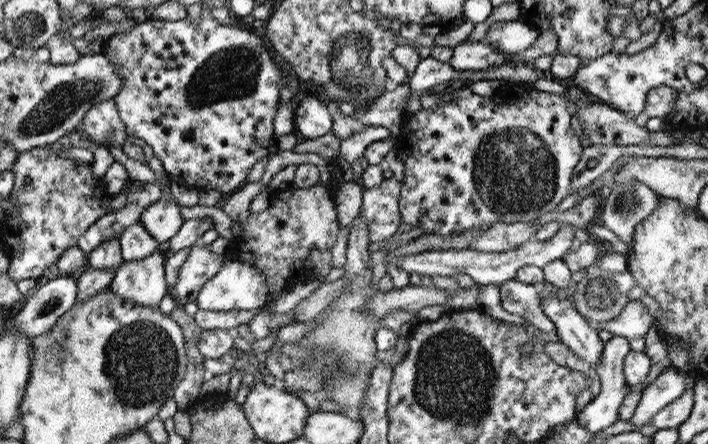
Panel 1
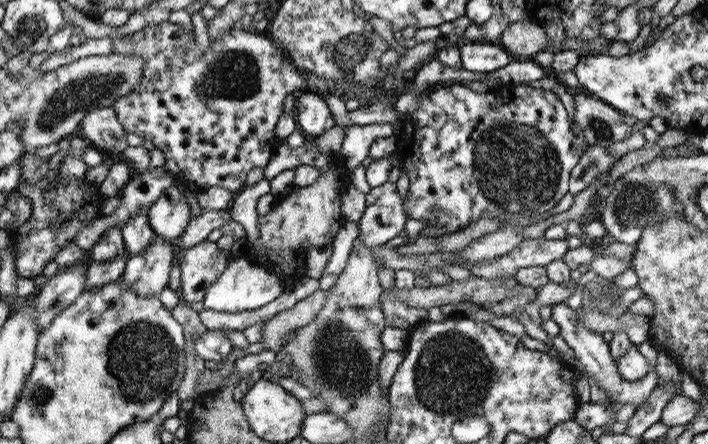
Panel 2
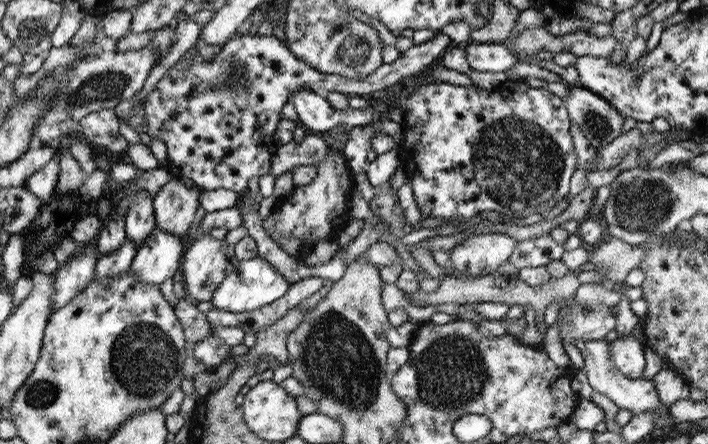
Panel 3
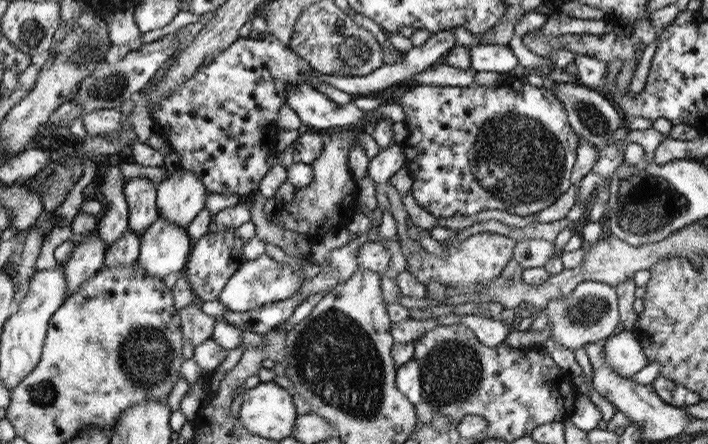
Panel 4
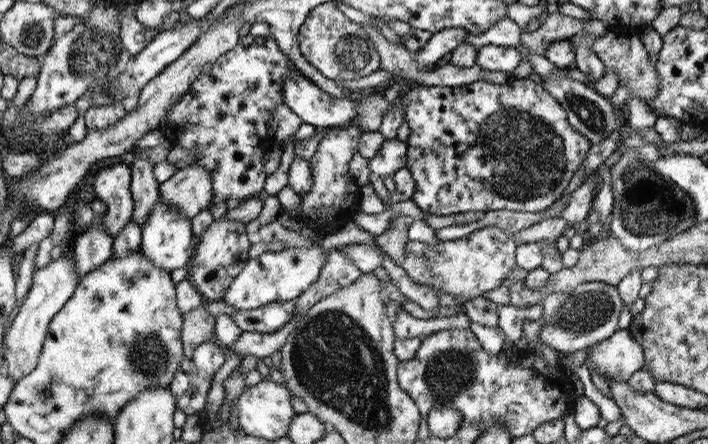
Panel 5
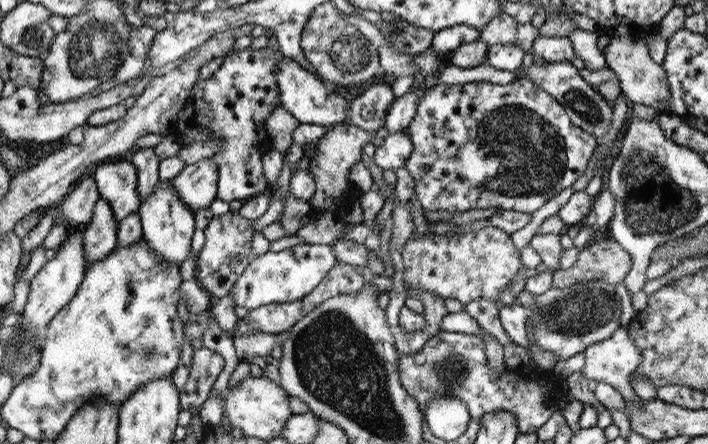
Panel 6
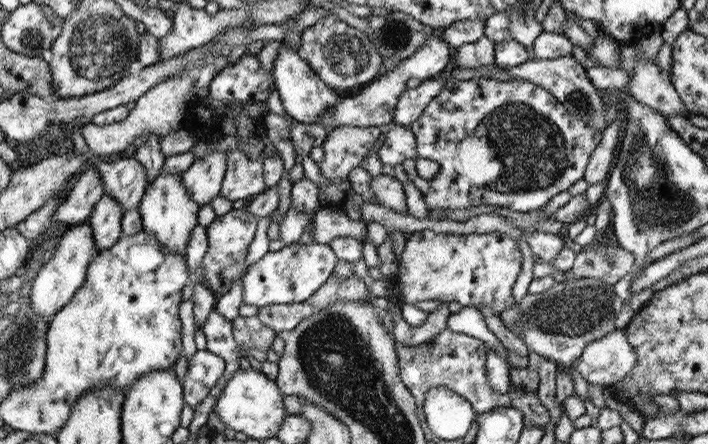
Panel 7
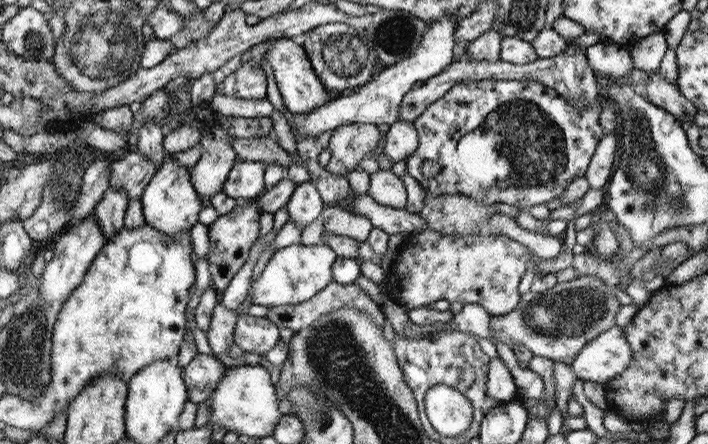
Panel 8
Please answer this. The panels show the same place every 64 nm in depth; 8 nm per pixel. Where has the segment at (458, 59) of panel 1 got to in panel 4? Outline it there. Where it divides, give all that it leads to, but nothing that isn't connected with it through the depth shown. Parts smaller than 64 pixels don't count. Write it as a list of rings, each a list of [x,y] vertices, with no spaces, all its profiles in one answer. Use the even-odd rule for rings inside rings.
[[[495,44],[469,48],[469,58],[471,58],[473,72],[499,72],[499,74],[503,74],[503,72],[513,70],[519,64],[519,60],[515,58],[515,54],[509,46],[495,46]]]

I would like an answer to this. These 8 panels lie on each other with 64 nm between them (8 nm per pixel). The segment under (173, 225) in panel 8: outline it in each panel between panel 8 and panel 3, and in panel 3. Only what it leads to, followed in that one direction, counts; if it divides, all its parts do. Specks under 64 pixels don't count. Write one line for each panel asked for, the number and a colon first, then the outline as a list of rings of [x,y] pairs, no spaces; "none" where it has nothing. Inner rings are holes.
3: [[[153,228],[151,236],[141,244],[135,258],[131,260],[129,270],[145,284],[161,284],[181,268],[181,256],[187,250],[183,238],[163,234]]]
4: [[[157,214],[155,222],[141,236],[139,258],[135,262],[145,268],[147,276],[163,280],[167,274],[185,268],[191,246],[193,240],[187,236],[187,230],[163,222]]]
5: [[[157,196],[157,202],[151,210],[151,216],[145,220],[141,228],[141,254],[155,266],[163,270],[177,270],[189,266],[189,260],[195,254],[193,244],[193,232],[191,232],[191,220],[181,218],[175,210],[167,208],[161,198]]]
6: [[[157,182],[153,194],[143,204],[139,204],[137,214],[141,220],[145,246],[161,260],[181,266],[183,260],[189,258],[191,236],[195,232],[195,212],[191,212],[191,208],[183,204],[183,200],[179,200],[179,196],[173,192],[169,182]]]
7: [[[159,174],[147,188],[145,194],[141,198],[141,202],[137,204],[137,212],[141,218],[141,226],[143,232],[153,236],[155,242],[171,254],[183,256],[187,252],[187,244],[189,244],[189,236],[193,232],[193,228],[197,226],[197,212],[201,208],[189,200],[185,186],[181,184],[181,174]]]

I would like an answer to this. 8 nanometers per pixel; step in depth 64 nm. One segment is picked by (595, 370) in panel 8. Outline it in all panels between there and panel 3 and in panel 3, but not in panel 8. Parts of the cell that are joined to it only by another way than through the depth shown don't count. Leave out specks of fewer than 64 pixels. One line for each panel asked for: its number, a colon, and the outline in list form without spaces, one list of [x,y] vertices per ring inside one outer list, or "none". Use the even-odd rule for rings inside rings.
3: [[[633,336],[623,340],[609,342],[609,354],[615,364],[615,368],[629,380],[639,380],[641,372],[645,368],[643,360],[643,344],[635,340]]]
4: [[[619,332],[617,336],[609,336],[601,344],[605,362],[625,380],[631,380],[635,372],[647,366],[647,356],[633,332]]]
5: [[[617,330],[607,340],[593,344],[591,350],[587,350],[587,358],[591,358],[599,376],[617,382],[627,382],[629,376],[645,364],[643,348],[629,330]]]
6: [[[619,326],[609,338],[587,346],[587,348],[583,350],[583,356],[585,356],[585,366],[583,366],[581,372],[585,372],[585,378],[589,378],[593,384],[605,382],[605,384],[609,384],[611,388],[615,388],[625,400],[633,400],[637,406],[641,404],[641,398],[639,398],[639,396],[631,390],[631,386],[629,386],[629,378],[631,378],[631,374],[639,368],[639,364],[643,362],[643,356],[641,356],[641,348],[637,348],[637,344],[633,344],[633,342],[629,340],[627,330],[623,330],[623,328]]]
7: [[[613,330],[611,334],[589,342],[577,358],[577,370],[589,384],[615,386],[637,364],[637,354],[629,344],[625,330]]]

